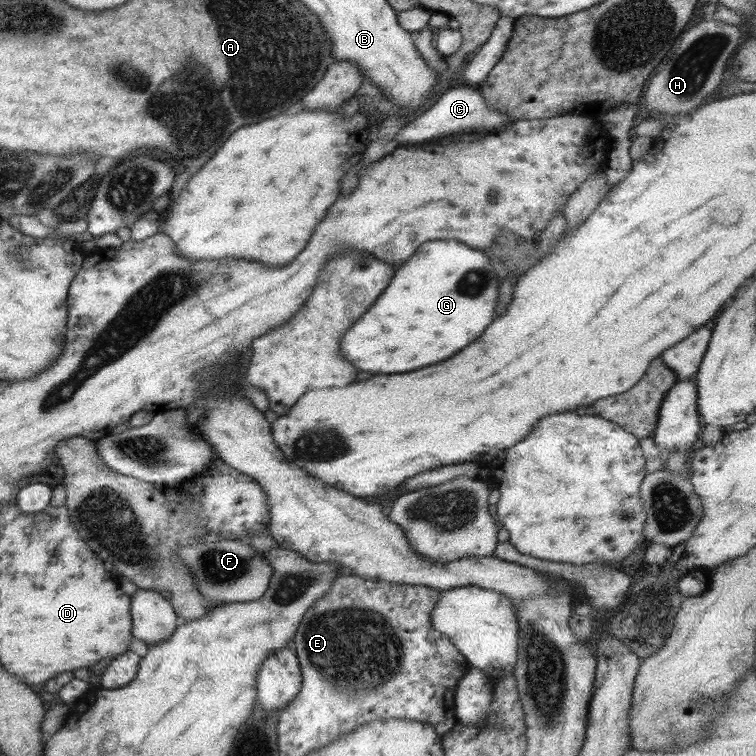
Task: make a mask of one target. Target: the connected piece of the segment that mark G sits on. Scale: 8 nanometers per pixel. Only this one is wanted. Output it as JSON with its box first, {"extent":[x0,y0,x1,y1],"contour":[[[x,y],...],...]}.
{"extent":[341,240,499,374],"contour":[[[431,240],[421,244],[401,266],[401,272],[399,268],[395,270],[393,280],[375,304],[347,330],[347,336],[341,340],[343,356],[355,368],[373,374],[401,374],[453,356],[479,338],[479,334],[491,324],[499,288],[497,276],[489,266],[489,258],[480,249],[467,248],[455,240]]]}

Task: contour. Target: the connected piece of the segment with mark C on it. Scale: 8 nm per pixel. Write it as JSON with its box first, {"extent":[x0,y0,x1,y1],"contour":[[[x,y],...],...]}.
{"extent":[394,84,512,146],"contour":[[[451,84],[430,108],[418,115],[413,122],[403,126],[403,129],[397,132],[394,139],[397,141],[397,146],[415,146],[415,144],[423,141],[440,140],[449,134],[463,134],[471,131],[487,134],[487,132],[495,132],[495,130],[503,128],[504,124],[507,125],[512,122],[496,110],[487,108],[483,97],[474,87]]]}

